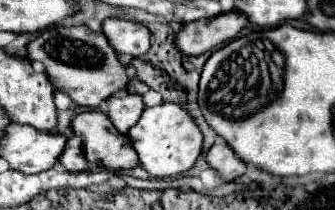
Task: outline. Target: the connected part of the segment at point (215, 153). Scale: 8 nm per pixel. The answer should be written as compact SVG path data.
M216 138L214 146L208 150L208 164L226 180L236 180L244 176L246 172L246 162L242 162L230 146L226 146L224 138Z

